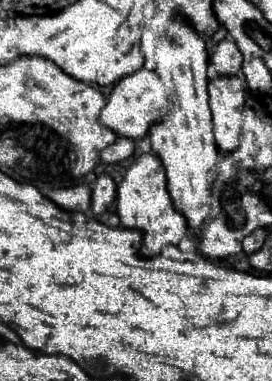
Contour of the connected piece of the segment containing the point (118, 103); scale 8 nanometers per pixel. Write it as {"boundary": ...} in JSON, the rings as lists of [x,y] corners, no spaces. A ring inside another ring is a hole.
{"boundary":[[[138,69],[136,73],[124,77],[116,85],[106,107],[102,109],[100,123],[104,127],[112,129],[114,133],[118,133],[120,137],[140,141],[146,133],[150,133],[150,129],[156,123],[160,123],[164,119],[164,115],[168,115],[168,111],[170,111],[170,99],[168,99],[164,85],[158,79],[158,75],[154,71],[148,71],[148,69]]]}

